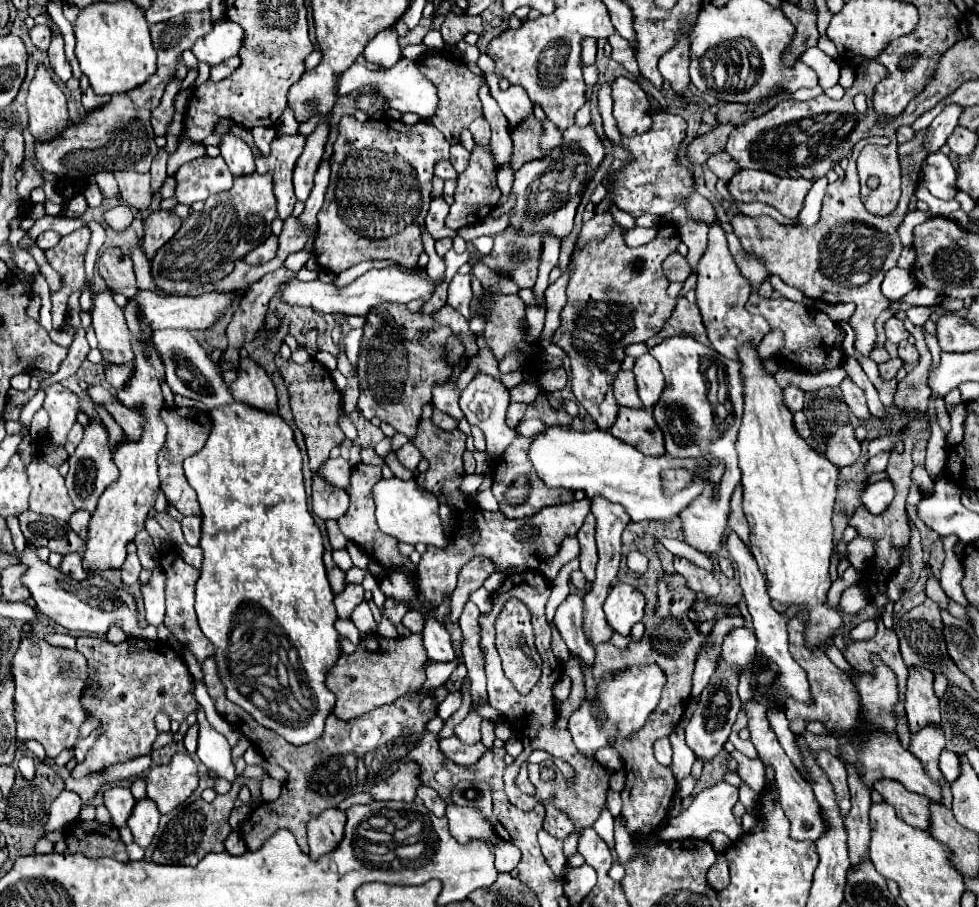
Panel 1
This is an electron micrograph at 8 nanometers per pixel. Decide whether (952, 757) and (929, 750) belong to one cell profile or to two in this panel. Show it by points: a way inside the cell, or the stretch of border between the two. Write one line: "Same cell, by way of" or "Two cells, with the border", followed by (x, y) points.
Two cells, with the border (945, 749), (942, 750), (942, 753), (940, 754), (939, 767), (942, 771), (942, 774), (944, 774), (944, 776), (946, 777), (946, 780), (951, 783)

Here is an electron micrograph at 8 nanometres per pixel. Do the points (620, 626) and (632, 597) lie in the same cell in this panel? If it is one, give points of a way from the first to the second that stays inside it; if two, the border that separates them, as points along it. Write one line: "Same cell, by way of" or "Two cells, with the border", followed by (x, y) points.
Same cell, by way of (624, 612)

